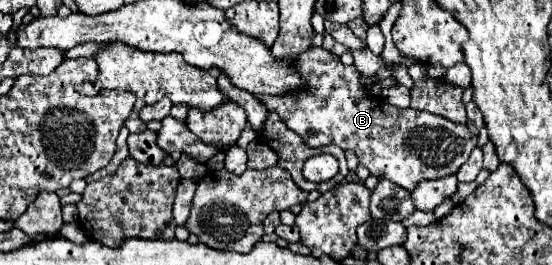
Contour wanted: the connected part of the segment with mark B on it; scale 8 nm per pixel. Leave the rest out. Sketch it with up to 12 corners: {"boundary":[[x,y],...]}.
{"boundary":[[323,46],[257,100],[311,148],[413,192],[477,146],[463,124],[369,96]]}

